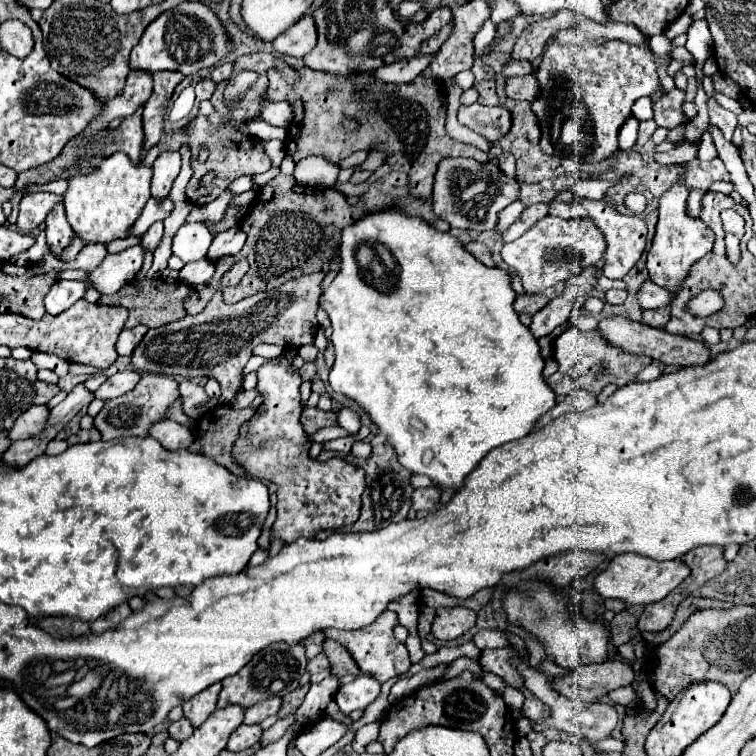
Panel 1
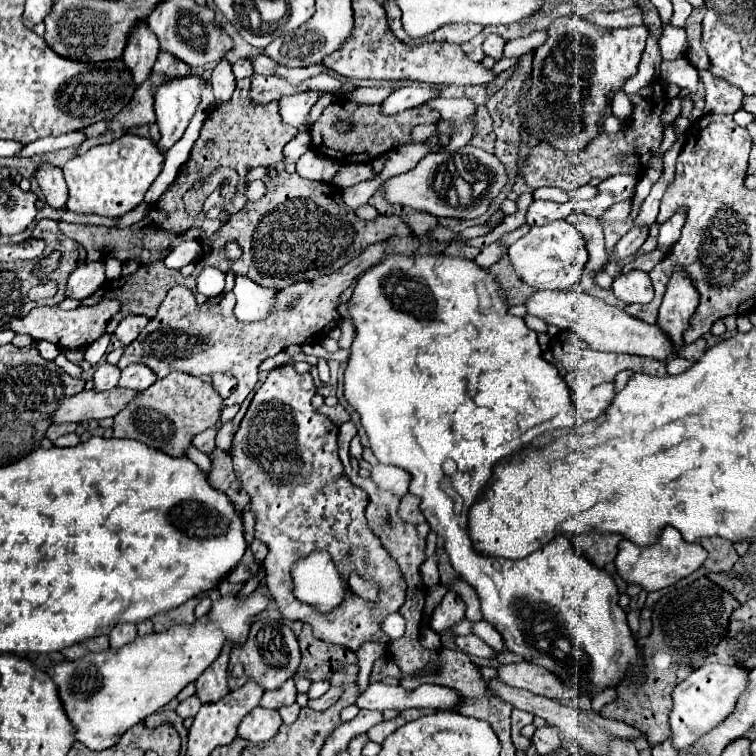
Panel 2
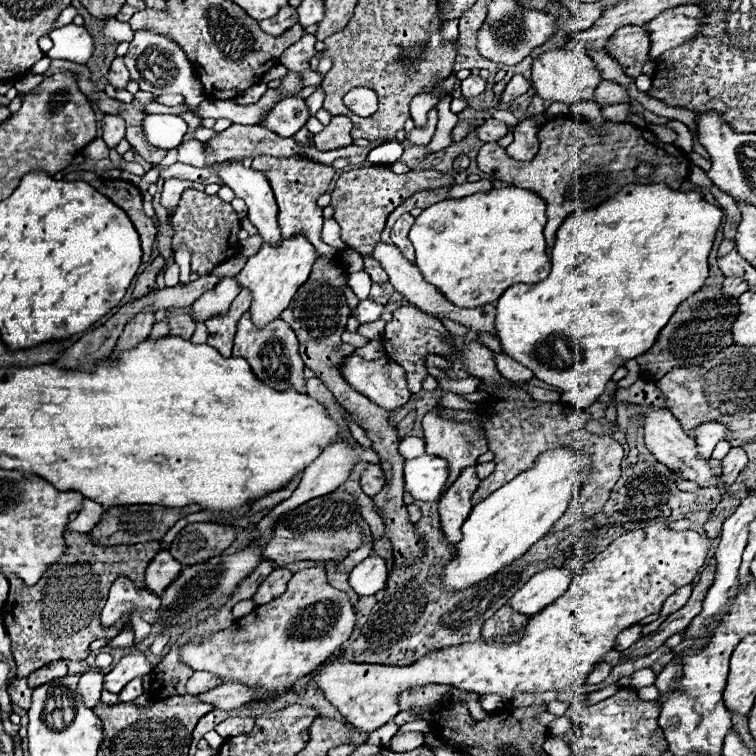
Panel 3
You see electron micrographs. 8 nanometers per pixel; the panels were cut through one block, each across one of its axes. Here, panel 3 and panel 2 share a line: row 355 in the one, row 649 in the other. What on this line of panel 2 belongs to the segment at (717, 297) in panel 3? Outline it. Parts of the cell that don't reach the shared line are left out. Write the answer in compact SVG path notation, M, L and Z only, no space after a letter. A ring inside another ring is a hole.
M706 576L664 594L654 606L650 636L638 640L638 646L642 648L646 660L646 686L640 686L636 682L632 684L630 680L626 682L626 686L618 686L616 700L606 704L600 710L600 716L638 728L652 746L664 742L672 732L668 724L672 710L672 690L684 678L688 678L688 674L692 674L696 662L714 654L716 646L726 638L730 616L738 606L740 602L730 592L726 592Z

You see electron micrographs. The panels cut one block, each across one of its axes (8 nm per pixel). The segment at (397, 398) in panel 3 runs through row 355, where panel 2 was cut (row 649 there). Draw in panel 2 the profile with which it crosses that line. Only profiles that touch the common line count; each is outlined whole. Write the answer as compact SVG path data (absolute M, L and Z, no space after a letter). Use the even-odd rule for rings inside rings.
M282 366L268 374L264 384L254 394L248 412L242 418L242 424L232 440L232 462L238 480L242 482L242 488L250 496L250 510L256 518L256 532L254 536L260 538L268 546L268 556L264 560L266 568L266 584L270 588L272 598L276 600L280 612L288 620L300 620L308 622L314 630L314 636L330 642L330 644L342 644L350 650L358 650L362 642L366 640L380 640L388 642L388 638L380 630L380 622L384 616L398 612L398 608L404 604L406 586L404 578L396 566L396 562L390 558L390 554L384 550L380 540L368 530L364 510L368 506L368 496L362 488L354 486L346 474L344 466L338 458L336 438L338 438L338 426L324 414L320 414L316 408L312 408L310 400L316 394L316 386L310 374L298 374L296 368ZM314 550L326 550L332 556L332 562L336 564L342 578L348 580L352 572L358 574L372 574L376 586L378 586L378 598L376 602L368 602L360 596L356 596L352 590L344 596L344 600L330 612L318 612L314 606L300 602L294 596L294 582L292 582L292 566L308 556Z

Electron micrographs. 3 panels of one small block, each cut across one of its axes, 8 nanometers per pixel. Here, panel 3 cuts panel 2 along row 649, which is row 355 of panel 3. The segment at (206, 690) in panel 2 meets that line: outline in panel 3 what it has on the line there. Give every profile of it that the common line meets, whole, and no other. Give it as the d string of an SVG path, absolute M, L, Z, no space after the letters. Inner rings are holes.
M242 288L242 292L236 296L236 300L230 304L228 312L222 316L214 316L210 320L206 320L206 328L208 328L208 344L212 348L216 348L222 356L232 356L232 344L234 344L234 334L236 334L236 324L240 320L240 316L250 308L250 300L252 300L252 292L248 288Z

